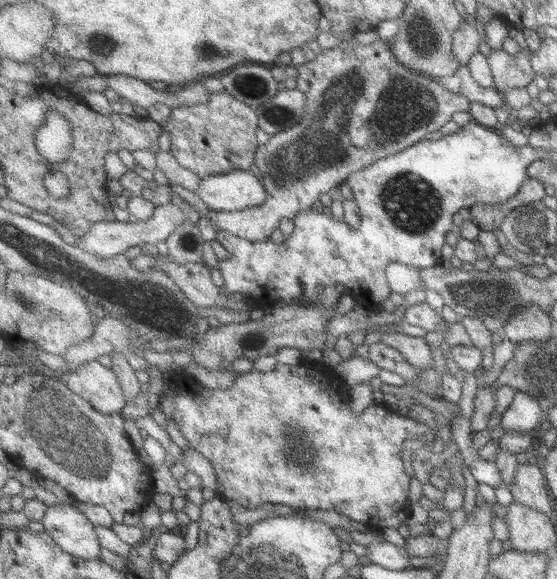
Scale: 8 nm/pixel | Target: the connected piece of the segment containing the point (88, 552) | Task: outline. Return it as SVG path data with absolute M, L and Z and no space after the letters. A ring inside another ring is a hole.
M71 504L51 505L41 523L45 532L67 553L85 560L99 557L102 545L95 525Z

